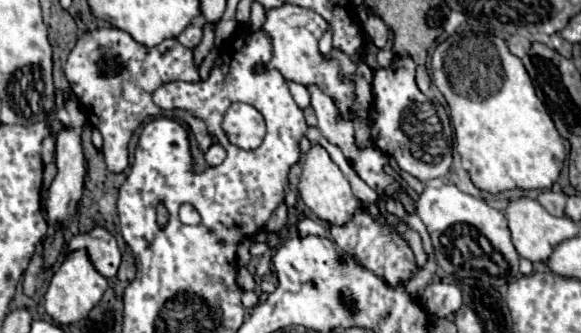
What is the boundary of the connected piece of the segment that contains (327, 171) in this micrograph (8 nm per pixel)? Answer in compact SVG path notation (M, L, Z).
M312 143L310 151L302 159L302 173L300 173L298 191L300 191L300 197L306 203L306 207L316 217L320 217L320 219L324 219L328 223L342 225L358 209L358 199L352 195L348 179L342 175L342 171L338 169L338 165L330 159L328 151L322 145L318 145L318 143Z

